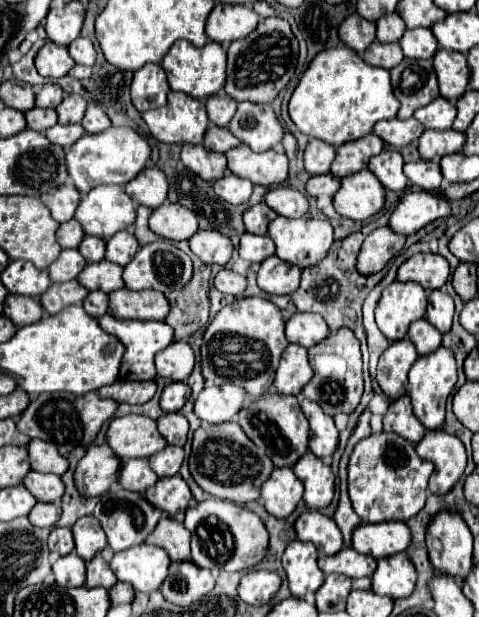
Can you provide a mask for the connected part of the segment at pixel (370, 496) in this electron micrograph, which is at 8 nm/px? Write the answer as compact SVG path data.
M377 433L359 441L349 459L349 497L355 513L365 523L407 521L415 517L427 499L427 481L433 465L423 461L409 441L395 433Z

